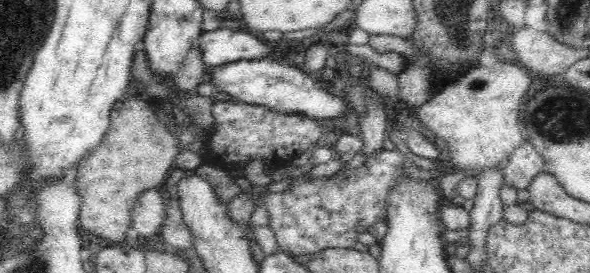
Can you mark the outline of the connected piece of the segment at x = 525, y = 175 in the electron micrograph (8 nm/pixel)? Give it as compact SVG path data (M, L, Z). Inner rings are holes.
M502 60L491 69L478 66L465 74L456 84L446 87L440 94L419 105L414 117L426 133L430 133L434 139L440 139L440 143L444 145L446 161L454 169L463 170L467 174L476 174L486 169L496 169L506 160L501 169L504 185L512 186L516 191L528 190L534 177L546 170L546 165L533 145L522 139L520 132L522 123L518 119L518 109L522 109L520 105L524 101L524 93L530 87L530 77L526 73L528 73L526 69Z

